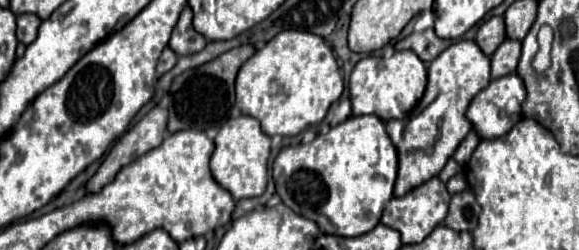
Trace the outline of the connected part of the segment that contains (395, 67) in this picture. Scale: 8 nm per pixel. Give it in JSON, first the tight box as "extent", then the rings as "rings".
{"extent":[349,51,427,121],"rings":[[[397,51],[389,59],[383,57],[363,57],[349,79],[353,115],[377,115],[383,121],[403,119],[419,103],[427,87],[427,67],[425,63],[409,51]]]}

